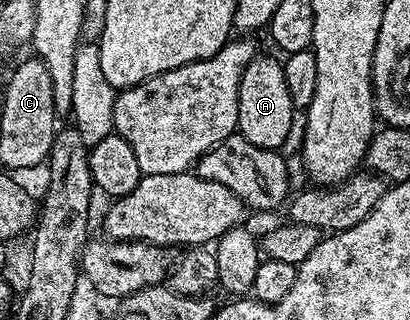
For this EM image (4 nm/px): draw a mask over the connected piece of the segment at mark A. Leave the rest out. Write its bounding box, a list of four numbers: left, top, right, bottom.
[238,54,297,151]

